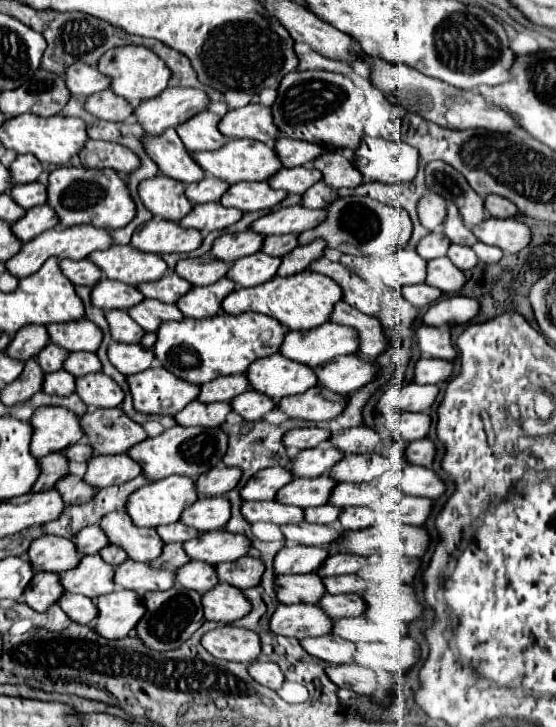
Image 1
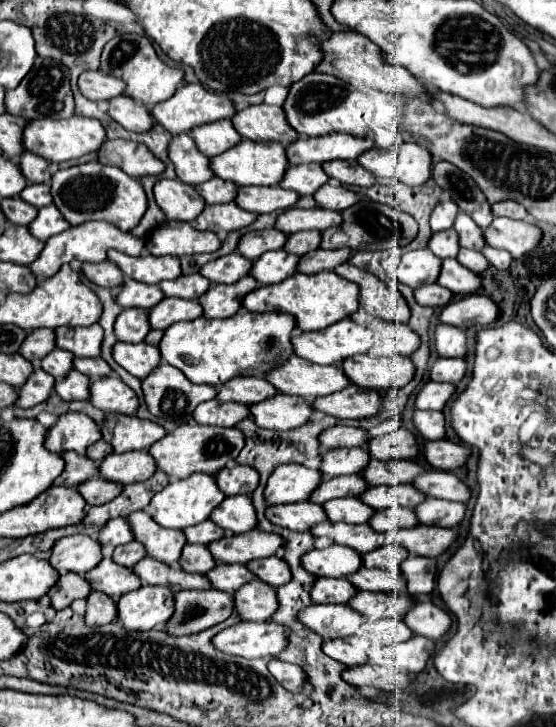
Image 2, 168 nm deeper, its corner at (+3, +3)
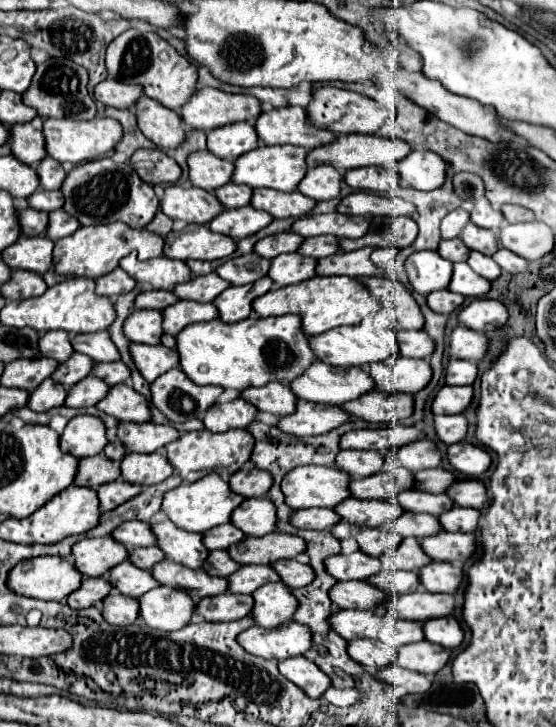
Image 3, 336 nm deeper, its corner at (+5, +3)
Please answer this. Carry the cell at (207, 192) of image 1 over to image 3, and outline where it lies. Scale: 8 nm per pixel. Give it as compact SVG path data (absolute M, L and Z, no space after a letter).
M229 182L225 186L219 186L215 190L215 196L225 208L241 208L241 206L249 204L251 190L249 190L249 186L241 186L241 184Z

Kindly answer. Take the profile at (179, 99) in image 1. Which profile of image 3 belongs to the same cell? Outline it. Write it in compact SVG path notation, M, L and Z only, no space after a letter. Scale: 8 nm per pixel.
M199 88L181 106L179 118L195 130L213 130L231 122L255 122L261 108L253 96L227 94L215 88Z

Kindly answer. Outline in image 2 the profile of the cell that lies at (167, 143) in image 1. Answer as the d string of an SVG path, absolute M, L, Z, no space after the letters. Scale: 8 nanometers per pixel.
M179 134L171 140L169 156L175 164L179 180L183 180L185 184L197 186L215 176L209 166L209 158L197 150L195 142L187 134Z

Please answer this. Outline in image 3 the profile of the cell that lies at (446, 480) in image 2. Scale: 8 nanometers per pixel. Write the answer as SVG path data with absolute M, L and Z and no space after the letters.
M477 478L473 480L459 480L455 484L451 484L445 492L449 498L453 498L453 502L457 506L469 506L469 508L477 508L481 510L481 506L487 500L485 494L485 484Z

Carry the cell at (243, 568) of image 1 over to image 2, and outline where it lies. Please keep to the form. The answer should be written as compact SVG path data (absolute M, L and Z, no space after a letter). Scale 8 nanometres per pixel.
M277 556L261 558L261 560L251 560L247 568L257 574L263 582L267 582L273 588L279 588L291 580L291 568L287 566L285 560L279 560Z

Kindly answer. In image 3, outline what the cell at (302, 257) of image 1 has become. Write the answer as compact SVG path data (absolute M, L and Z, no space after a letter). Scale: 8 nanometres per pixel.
M361 248L353 252L337 252L333 256L321 258L317 262L317 274L319 276L335 276L335 274L345 274L351 278L357 276L377 276L379 270L371 262L369 254L373 248Z

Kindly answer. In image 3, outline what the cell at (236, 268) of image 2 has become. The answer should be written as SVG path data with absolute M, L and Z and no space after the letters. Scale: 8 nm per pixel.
M251 252L237 258L229 258L227 262L215 268L215 274L227 280L231 286L243 286L255 282L257 278L263 278L267 270L269 270L269 260Z

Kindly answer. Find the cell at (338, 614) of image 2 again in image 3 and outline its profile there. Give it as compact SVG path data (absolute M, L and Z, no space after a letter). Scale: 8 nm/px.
M337 610L329 616L329 626L345 640L373 638L381 628L381 614L371 610Z

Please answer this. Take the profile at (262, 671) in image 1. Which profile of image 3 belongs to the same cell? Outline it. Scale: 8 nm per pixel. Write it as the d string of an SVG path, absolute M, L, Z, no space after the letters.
M305 656L281 660L279 672L295 686L299 686L309 698L319 698L331 686L331 680Z

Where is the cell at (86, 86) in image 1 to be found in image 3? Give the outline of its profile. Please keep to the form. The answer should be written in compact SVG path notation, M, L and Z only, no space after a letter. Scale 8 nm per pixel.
M107 78L93 88L93 98L113 108L131 108L139 96L141 96L141 86L125 84L113 78Z

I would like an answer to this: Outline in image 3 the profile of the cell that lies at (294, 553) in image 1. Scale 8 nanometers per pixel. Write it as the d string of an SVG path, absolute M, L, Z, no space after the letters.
M353 552L353 554L333 554L323 560L325 570L335 578L335 580L367 580L369 576L377 574L381 564L377 558L367 556L363 552Z

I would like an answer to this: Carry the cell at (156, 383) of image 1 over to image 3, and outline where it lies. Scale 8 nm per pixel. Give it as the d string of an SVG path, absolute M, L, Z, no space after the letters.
M173 368L151 382L151 402L171 422L187 422L213 406L223 388L197 386L183 370Z

